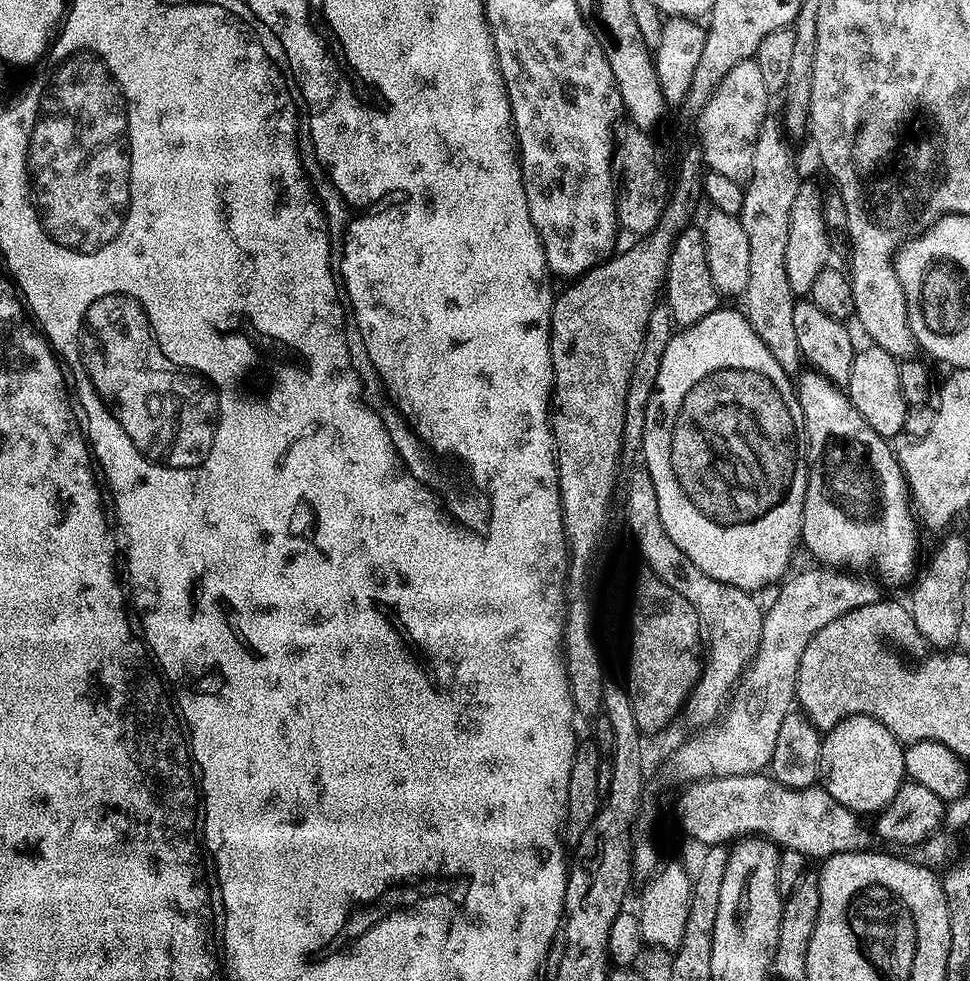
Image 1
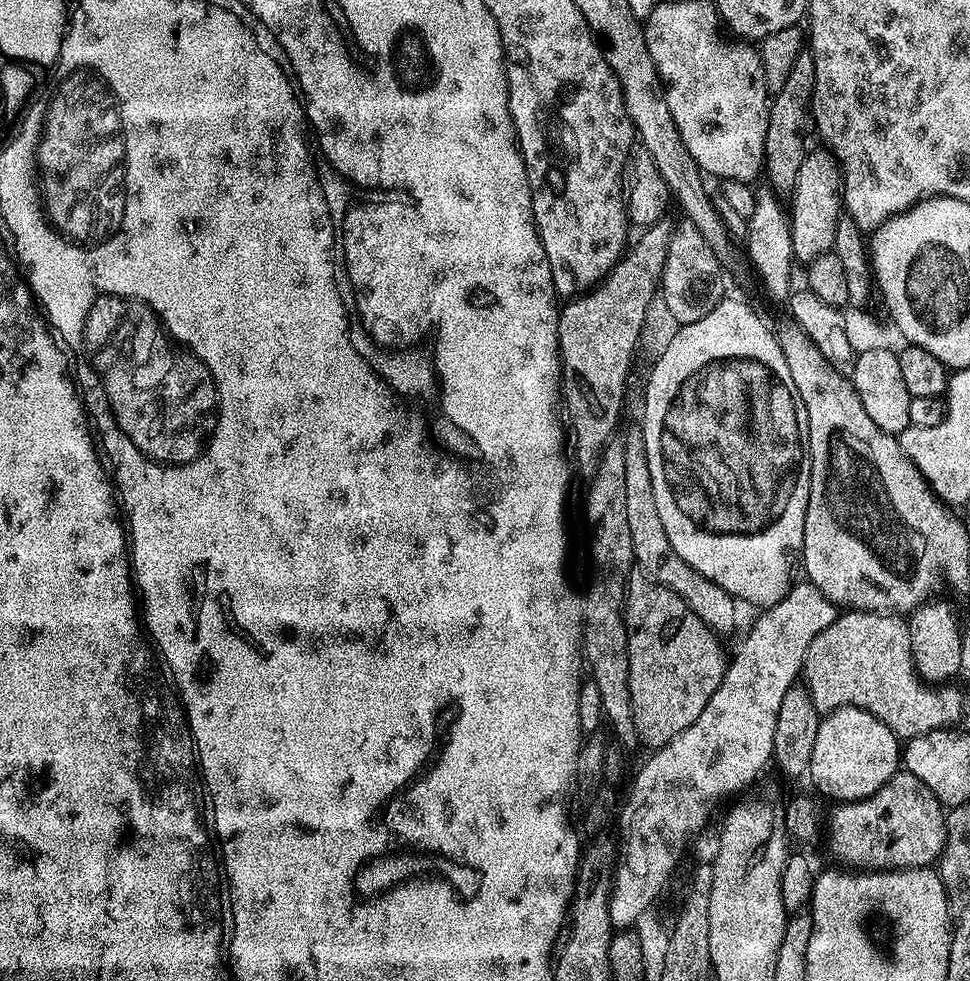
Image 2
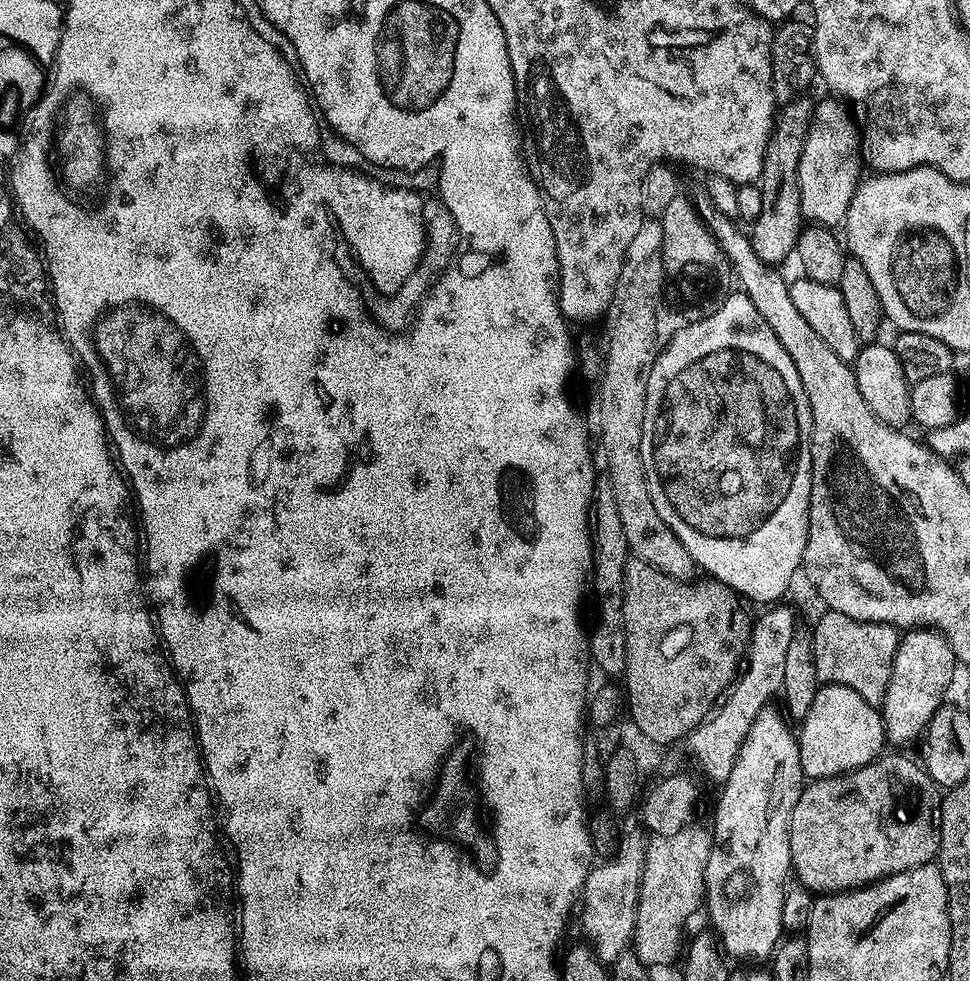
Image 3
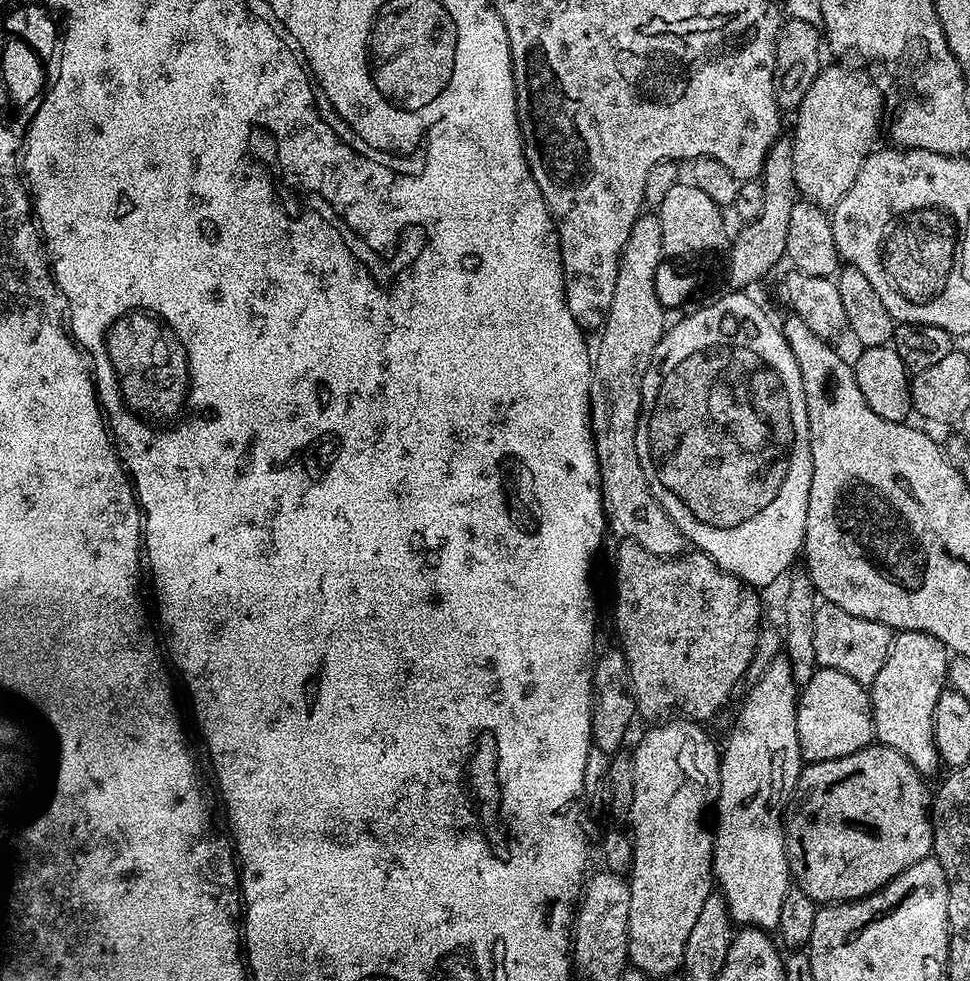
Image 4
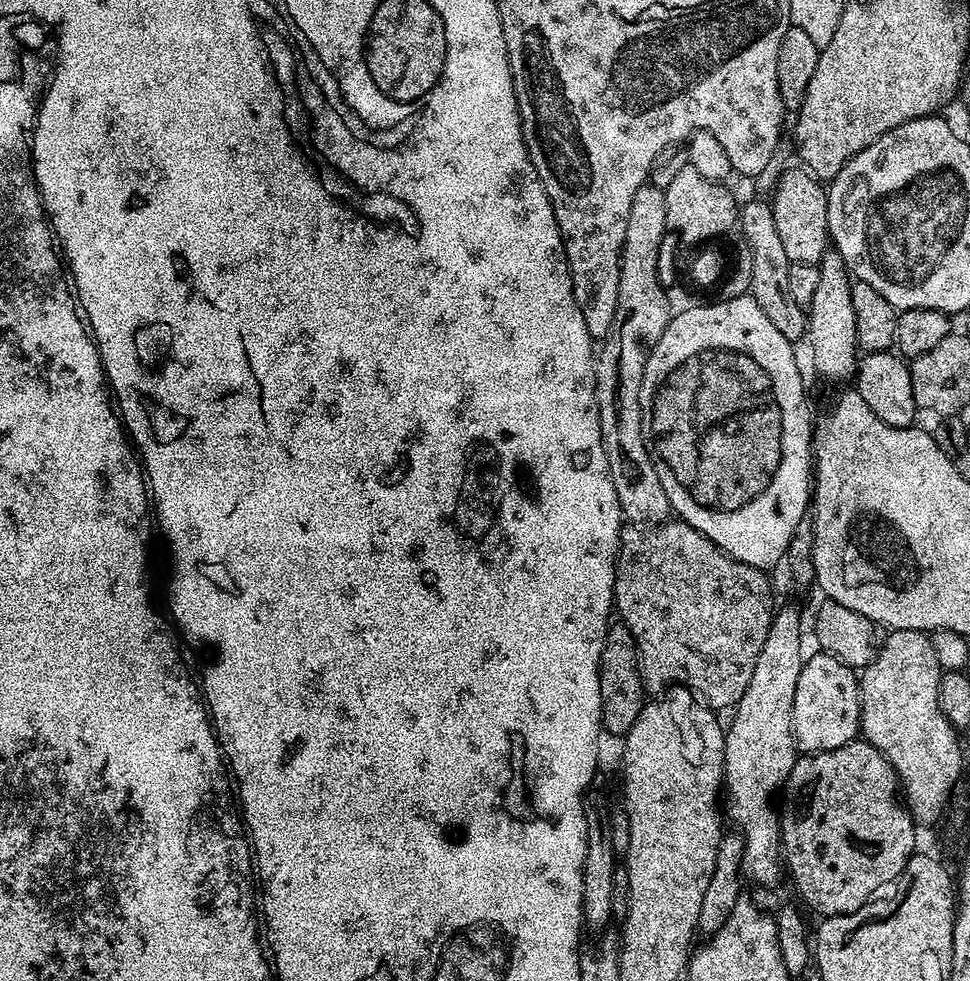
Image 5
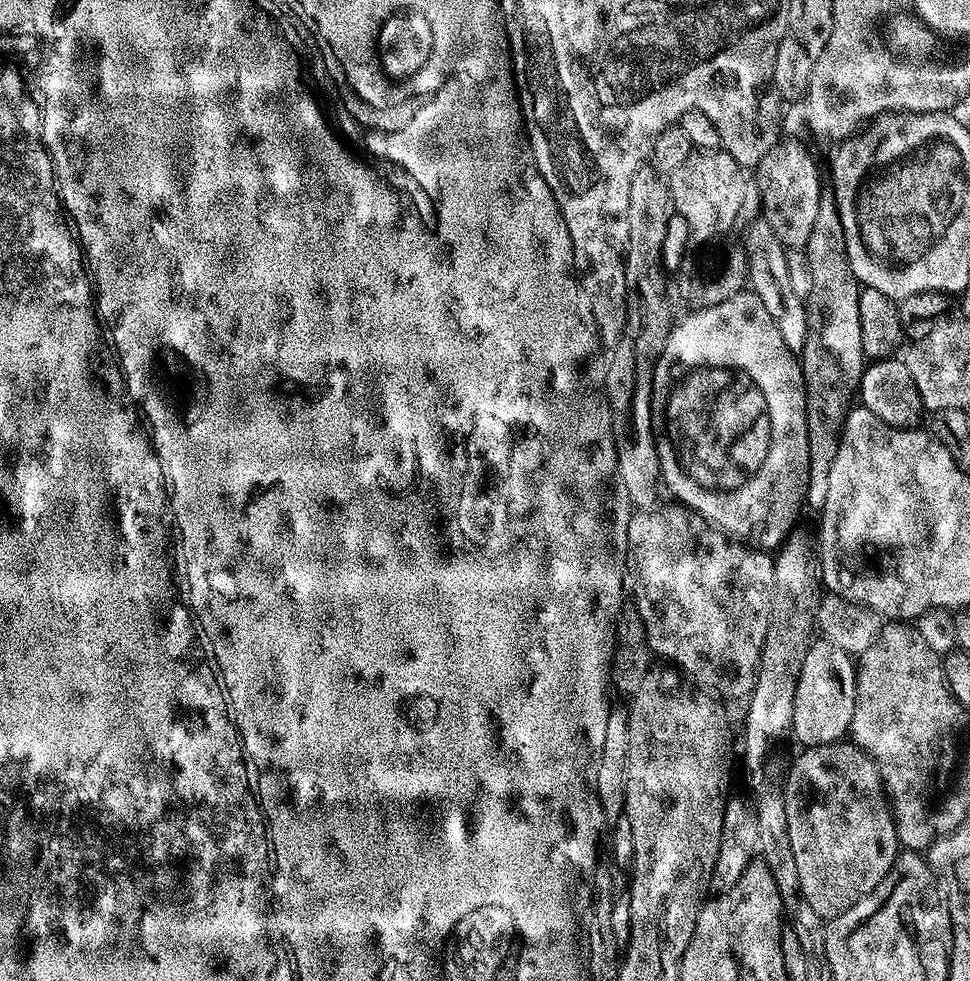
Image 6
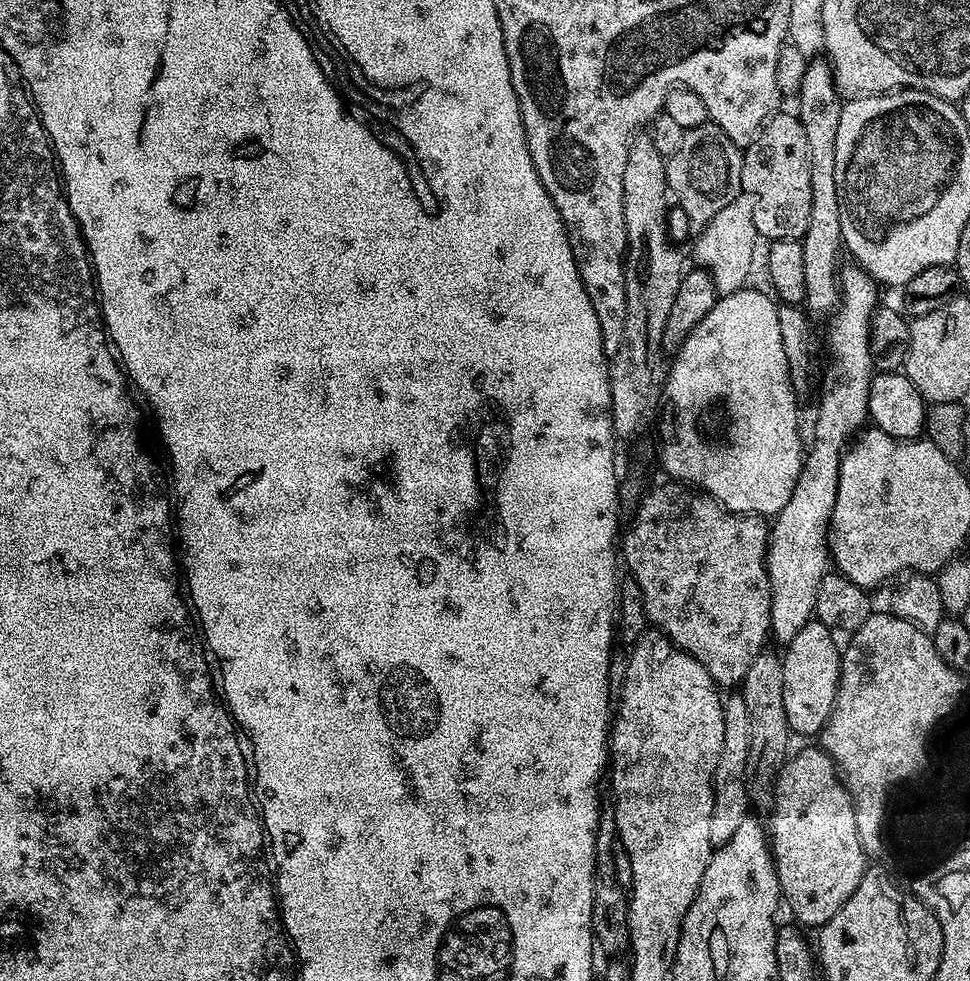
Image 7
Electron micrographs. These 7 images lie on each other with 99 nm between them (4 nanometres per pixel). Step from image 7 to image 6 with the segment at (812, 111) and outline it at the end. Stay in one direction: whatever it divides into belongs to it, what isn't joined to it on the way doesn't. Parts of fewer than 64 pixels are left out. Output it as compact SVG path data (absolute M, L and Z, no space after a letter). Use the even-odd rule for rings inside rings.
M831 187L820 191L818 211L810 230L807 246L802 249L807 254L810 269L810 291L804 297L807 308L807 334L804 348L800 355L803 370L804 389L806 390L806 432L807 450L809 451L810 470L808 471L807 505L814 510L824 507L830 468L840 445L847 410L859 391L861 375L866 367L866 357L862 350L862 334L858 317L858 298L861 285L850 268L846 254L845 231L842 230L841 216L838 214L836 195Z

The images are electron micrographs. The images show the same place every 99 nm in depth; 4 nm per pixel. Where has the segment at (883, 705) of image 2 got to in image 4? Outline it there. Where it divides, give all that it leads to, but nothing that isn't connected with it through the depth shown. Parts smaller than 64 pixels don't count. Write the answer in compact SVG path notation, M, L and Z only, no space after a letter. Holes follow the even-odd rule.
M827 602L821 603L814 614L814 654L819 667L830 670L842 670L850 674L854 682L871 686L878 678L878 670L888 657L888 651L894 639L893 629L876 620L858 618L846 610Z

